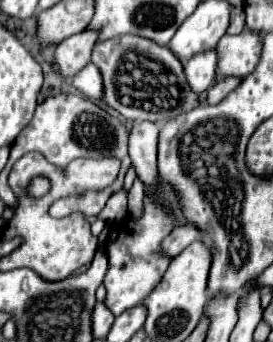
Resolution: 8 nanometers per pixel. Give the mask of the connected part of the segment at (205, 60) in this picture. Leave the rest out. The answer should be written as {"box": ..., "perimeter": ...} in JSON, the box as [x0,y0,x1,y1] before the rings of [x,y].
{"box":[184,52,214,94],"perimeter":[[[202,52],[202,56],[194,56],[184,64],[186,82],[192,92],[204,94],[214,82],[214,52]]]}

